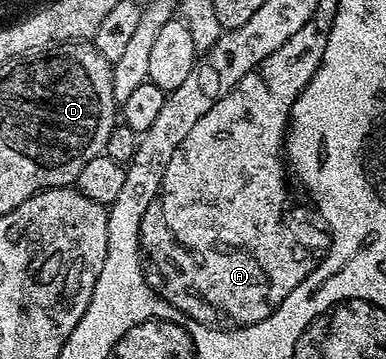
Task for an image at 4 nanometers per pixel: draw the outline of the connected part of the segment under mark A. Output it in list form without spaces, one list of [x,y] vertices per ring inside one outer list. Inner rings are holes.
[[[309,19],[294,37],[267,55],[226,97],[198,117],[194,129],[174,149],[174,157],[170,157],[160,182],[160,192],[140,222],[140,246],[147,262],[152,262],[164,278],[164,298],[208,327],[231,329],[266,321],[328,253],[330,236],[319,222],[307,223],[300,215],[284,215],[288,187],[284,184],[286,159],[282,152],[286,147],[288,121],[292,118],[294,101],[314,77],[326,53],[329,24],[318,20]],[[256,111],[260,111],[260,131],[255,131],[256,123],[252,120]]]

